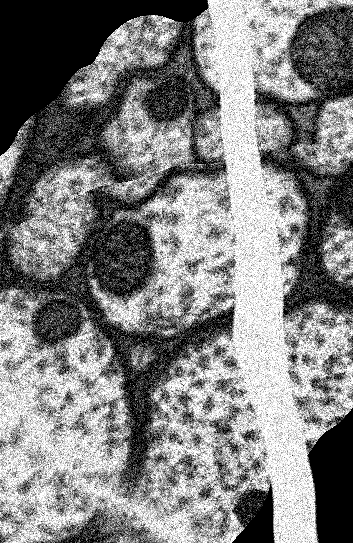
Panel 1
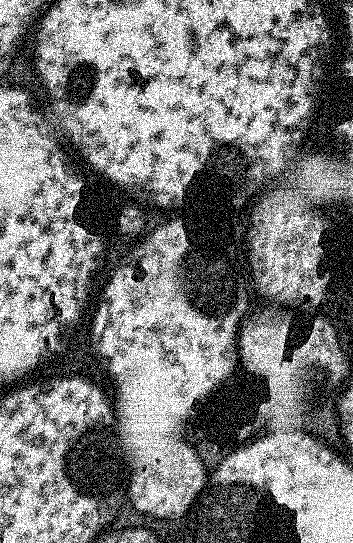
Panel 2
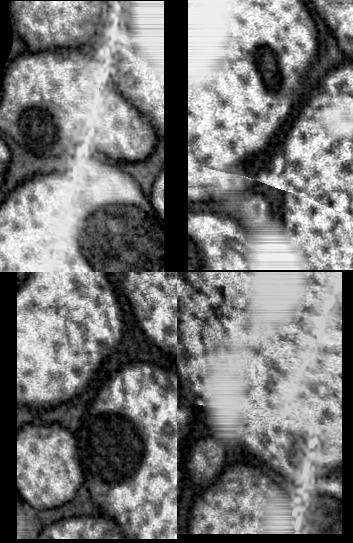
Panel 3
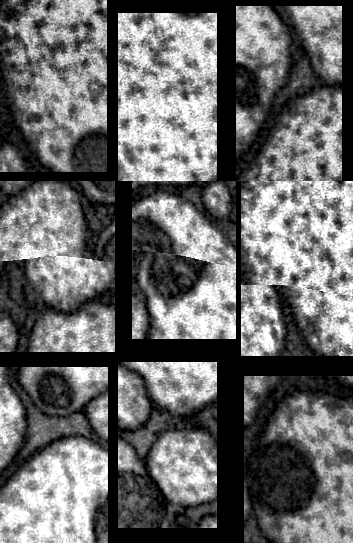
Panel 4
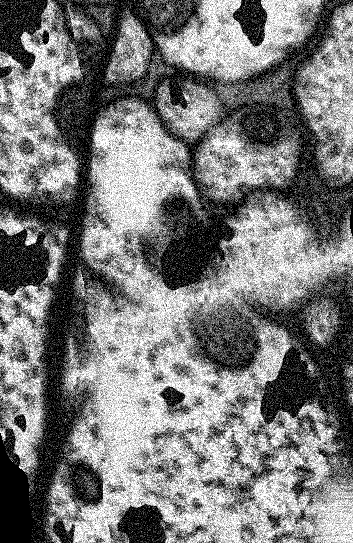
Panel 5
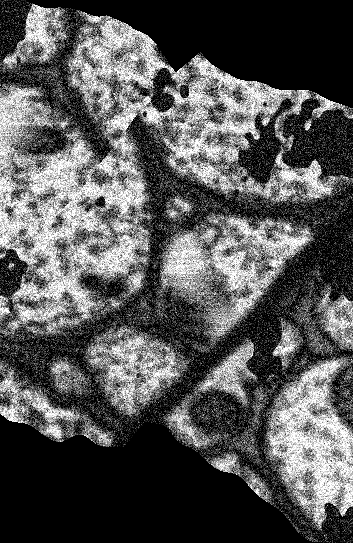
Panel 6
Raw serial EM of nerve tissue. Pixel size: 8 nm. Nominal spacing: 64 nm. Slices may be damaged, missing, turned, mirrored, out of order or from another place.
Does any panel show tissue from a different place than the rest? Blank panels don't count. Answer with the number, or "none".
none

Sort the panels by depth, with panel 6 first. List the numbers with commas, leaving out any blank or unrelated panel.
6, 3, 1, 2, 4, 5

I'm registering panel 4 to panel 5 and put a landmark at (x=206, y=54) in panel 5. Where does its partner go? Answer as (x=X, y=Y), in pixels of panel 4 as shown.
(x=95, y=468)

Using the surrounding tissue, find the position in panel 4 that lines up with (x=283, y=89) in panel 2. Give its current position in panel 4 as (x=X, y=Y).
(x=40, y=78)

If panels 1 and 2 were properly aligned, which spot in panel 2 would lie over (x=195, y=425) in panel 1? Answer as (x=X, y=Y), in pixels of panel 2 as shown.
(x=45, y=204)

